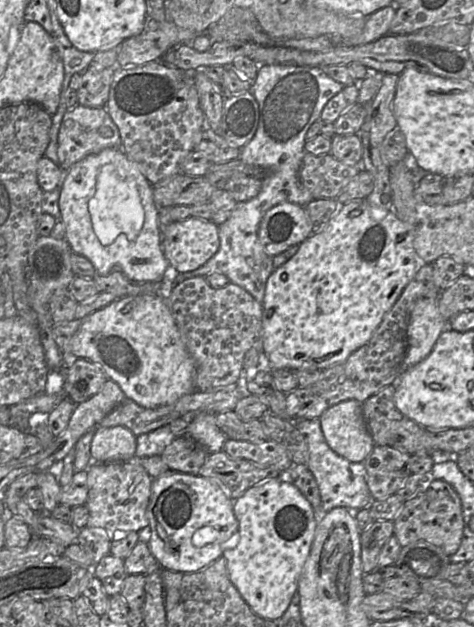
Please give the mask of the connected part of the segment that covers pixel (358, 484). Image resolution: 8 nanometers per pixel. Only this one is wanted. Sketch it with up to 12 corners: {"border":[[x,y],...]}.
{"border":[[319,419],[294,421],[322,510],[355,512],[372,497],[364,463],[335,453]]}

